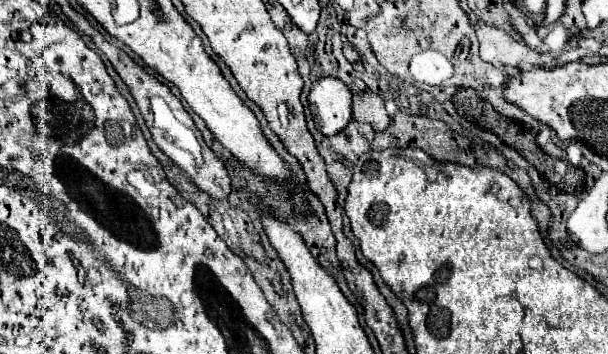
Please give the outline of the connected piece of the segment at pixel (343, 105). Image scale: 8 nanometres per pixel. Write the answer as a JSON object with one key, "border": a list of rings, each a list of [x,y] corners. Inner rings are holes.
{"border":[[[328,76],[314,82],[308,94],[308,102],[316,128],[324,136],[334,136],[342,132],[352,120],[350,88],[338,78]]]}

